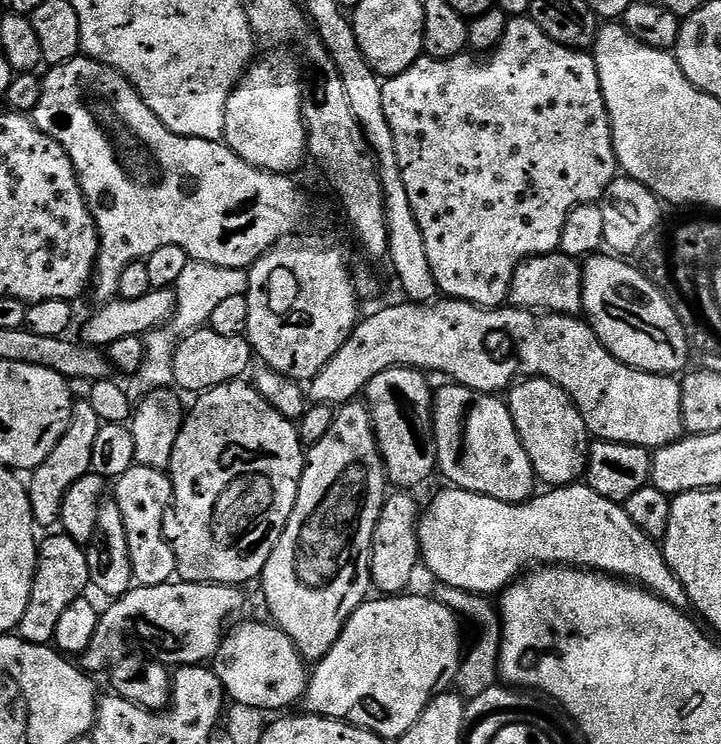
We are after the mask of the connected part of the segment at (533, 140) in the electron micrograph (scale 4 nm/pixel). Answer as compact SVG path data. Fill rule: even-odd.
M522 15L509 19L508 25L506 26L506 34L496 48L496 51L485 59L488 60L485 64L480 60L483 59L477 58L472 54L461 54L449 60L434 60L431 56L425 54L421 56L419 60L414 61L402 74L389 76L383 81L382 107L386 109L386 122L390 122L390 130L394 134L394 154L398 154L398 166L402 170L402 182L406 186L406 195L410 197L410 206L414 206L414 218L422 230L422 239L426 242L426 258L430 258L430 270L434 270L437 289L439 289L445 297L454 300L465 300L467 304L477 304L479 308L502 308L509 303L512 295L512 279L514 278L514 270L516 267L519 266L523 260L530 259L531 256L545 256L546 254L557 251L560 246L560 239L562 238L562 226L566 226L566 218L568 215L572 213L579 204L597 203L604 194L604 191L606 191L613 180L617 178L618 165L616 163L616 155L614 154L612 127L610 126L610 118L608 117L606 102L602 94L602 86L598 78L595 55L589 54L588 52L576 52L572 48L567 48L558 42L554 42L554 38L550 38L546 34L542 34L542 30L538 30L538 26L531 18L527 15Z

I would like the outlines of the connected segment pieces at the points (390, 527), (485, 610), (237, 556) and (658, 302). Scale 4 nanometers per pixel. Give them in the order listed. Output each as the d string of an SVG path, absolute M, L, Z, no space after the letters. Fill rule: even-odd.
M396 490L396 491L393 491L393 493L394 493L393 496L391 493L391 495L389 495L387 497L387 499L385 499L384 508L380 512L380 517L378 518L378 522L374 526L374 538L372 539L372 586L373 586L373 589L375 589L375 591L380 594L403 593L405 591L405 589L407 589L404 587L406 587L407 584L411 582L412 575L414 575L416 572L416 564L417 564L417 568L418 568L418 565L421 563L421 559L420 559L420 529L418 527L418 508L417 508L417 512L416 512L416 500L414 497L412 497L413 493L408 490Z
M440 584L434 592L435 599L456 613L457 617L465 625L473 624L476 627L476 645L472 649L463 653L460 661L460 669L456 675L454 685L455 691L463 696L465 701L476 700L492 683L498 680L498 665L500 662L500 641L502 639L502 629L500 626L500 614L495 603L492 604L487 595L458 590L454 586ZM468 623L468 624L467 624Z
M243 379L218 386L214 390L203 393L196 405L191 405L190 411L184 417L184 425L178 434L178 442L174 442L174 454L170 465L172 477L172 507L170 519L166 524L166 535L174 550L176 559L176 576L186 584L226 584L229 586L244 586L247 580L255 581L264 572L266 562L270 562L270 554L274 554L274 546L278 538L286 530L286 522L290 522L290 514L298 498L298 486L304 473L306 463L306 448L300 442L300 429L291 420L287 420L260 391L251 383L244 384Z
M615 254L587 257L582 264L582 298L586 323L614 359L659 376L676 376L689 367L690 337L662 290L649 282L635 263Z

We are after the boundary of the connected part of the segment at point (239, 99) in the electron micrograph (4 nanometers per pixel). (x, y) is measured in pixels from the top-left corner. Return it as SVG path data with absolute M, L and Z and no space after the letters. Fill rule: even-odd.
M268 60L253 63L226 102L223 143L250 166L277 174L295 173L308 151L302 114L304 97L301 69L299 72L292 64L279 68Z

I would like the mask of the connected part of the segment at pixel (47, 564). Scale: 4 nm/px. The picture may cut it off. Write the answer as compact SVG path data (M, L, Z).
M63 534L48 536L39 541L36 553L36 577L30 590L30 602L26 606L26 614L22 614L22 622L18 629L20 639L31 644L51 645L56 639L58 622L62 614L70 607L70 602L81 599L85 595L84 591L89 591L92 579L90 578L90 566L88 565L88 553L85 545L74 542L74 538Z

